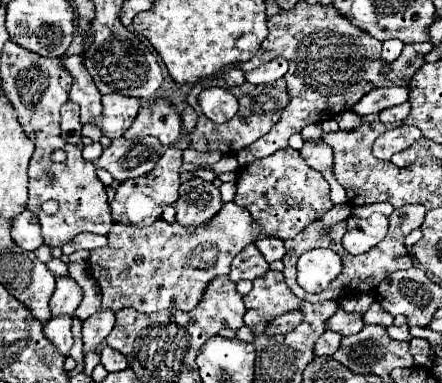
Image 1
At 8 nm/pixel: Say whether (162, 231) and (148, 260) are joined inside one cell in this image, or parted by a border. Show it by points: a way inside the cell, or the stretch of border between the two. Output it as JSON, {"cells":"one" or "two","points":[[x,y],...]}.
{"cells":"one","points":[[156,247]]}

